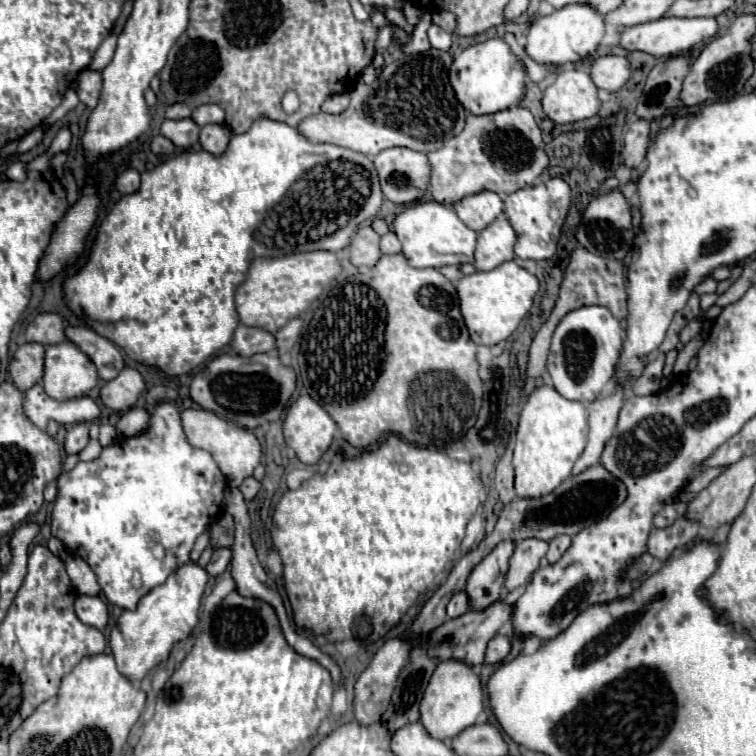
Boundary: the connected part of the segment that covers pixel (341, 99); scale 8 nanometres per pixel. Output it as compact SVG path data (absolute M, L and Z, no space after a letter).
M338 93L338 95L332 95L332 97L328 97L328 99L324 101L322 111L324 111L324 113L330 113L330 115L338 115L338 113L342 113L346 107L348 107L348 97L344 97L342 93Z

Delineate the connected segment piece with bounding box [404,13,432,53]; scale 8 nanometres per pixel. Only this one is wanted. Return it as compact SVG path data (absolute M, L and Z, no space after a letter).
M426 13L426 15L420 19L420 23L416 25L416 29L414 29L414 33L412 33L412 39L404 45L404 53L424 53L424 51L430 49L428 35L426 35L426 31L428 31L430 25L432 25L432 19L430 19L430 15Z

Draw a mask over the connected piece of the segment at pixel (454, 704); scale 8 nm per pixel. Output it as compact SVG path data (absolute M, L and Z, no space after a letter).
M442 661L434 669L420 705L420 721L436 739L452 739L474 725L484 711L484 689L478 671L464 661Z

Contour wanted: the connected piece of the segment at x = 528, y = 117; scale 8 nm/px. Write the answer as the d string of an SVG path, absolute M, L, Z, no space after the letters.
M518 105L492 115L470 113L462 133L452 137L442 149L428 153L428 159L432 163L430 193L444 205L452 205L484 189L504 197L516 189L532 187L548 165L540 127L528 109Z

